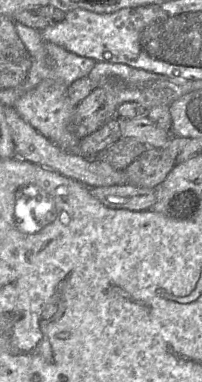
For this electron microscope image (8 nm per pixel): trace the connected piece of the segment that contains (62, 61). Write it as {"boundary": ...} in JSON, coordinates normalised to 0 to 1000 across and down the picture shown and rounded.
{"boundary":[[[228,113],[228,134],[218,157],[158,154],[129,209],[79,228],[104,230],[109,249],[173,230],[223,204],[322,209],[327,223],[347,225],[371,209],[436,202],[480,165],[465,154],[386,147],[252,113]]]}

